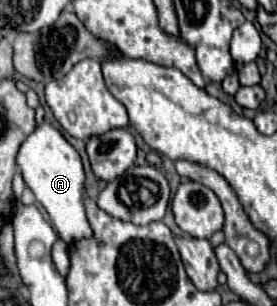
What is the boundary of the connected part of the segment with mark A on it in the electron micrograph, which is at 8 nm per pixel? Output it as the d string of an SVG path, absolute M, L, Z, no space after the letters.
M46 121L40 123L20 145L16 163L24 177L24 183L36 195L36 201L46 209L52 219L52 227L58 231L60 239L66 243L76 241L78 237L90 237L92 229L84 213L82 193L84 193L84 169L78 151L62 137L58 129L48 125Z

